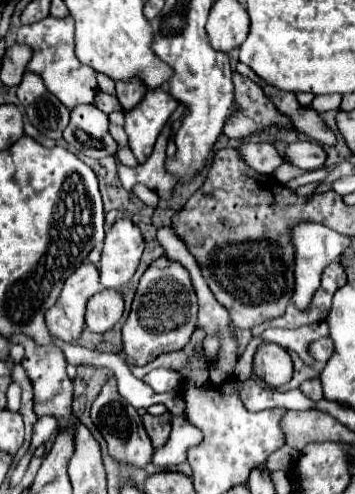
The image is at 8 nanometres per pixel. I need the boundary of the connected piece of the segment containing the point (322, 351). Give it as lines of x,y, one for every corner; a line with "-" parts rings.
323,337
323,339
317,339
315,343
311,343
309,353
311,353
319,363
327,363
329,357
335,353
335,347
333,347
331,337

